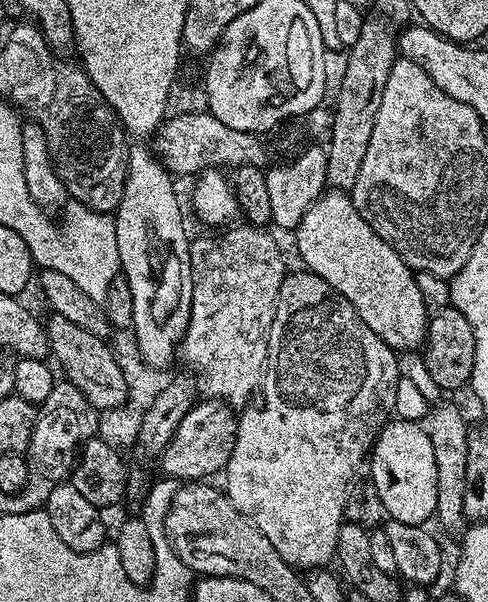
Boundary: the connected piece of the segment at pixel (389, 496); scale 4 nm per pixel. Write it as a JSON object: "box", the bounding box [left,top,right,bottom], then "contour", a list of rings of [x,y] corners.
{"box":[367,419,437,525],"contour":[[[390,419],[373,441],[367,469],[373,475],[371,485],[385,508],[389,520],[424,525],[432,521],[437,510],[437,475],[435,450],[428,431],[412,420]]]}

